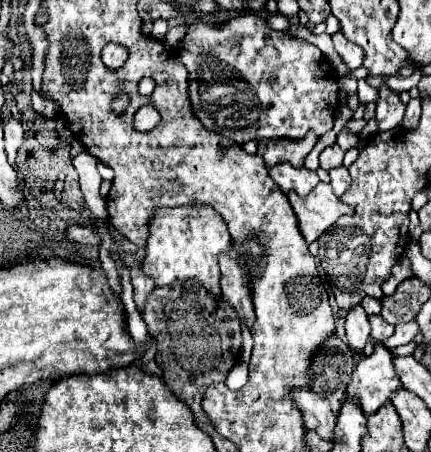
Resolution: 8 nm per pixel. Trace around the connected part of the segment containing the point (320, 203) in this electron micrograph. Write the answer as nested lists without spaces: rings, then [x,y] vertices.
[[[319,183],[309,195],[301,197],[295,191],[287,193],[289,203],[295,211],[299,231],[307,243],[319,239],[323,231],[327,231],[339,217],[353,215],[353,207],[335,197],[329,183]]]

